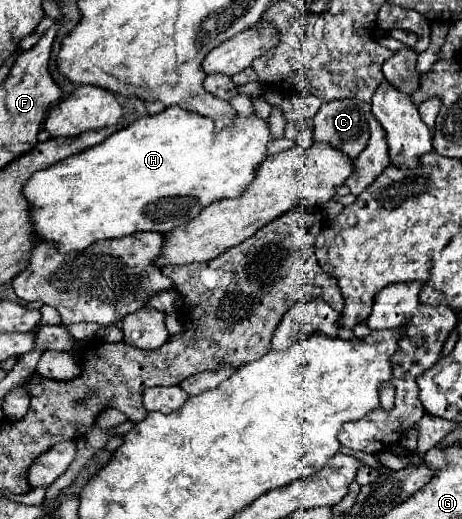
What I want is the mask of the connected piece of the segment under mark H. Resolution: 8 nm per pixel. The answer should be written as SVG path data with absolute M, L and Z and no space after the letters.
M166 108L164 112L160 114L154 114L154 116L144 116L144 118L136 118L132 120L128 126L124 126L122 130L110 134L104 142L92 146L92 148L86 148L78 154L72 154L68 156L66 160L60 160L56 164L52 164L50 168L46 170L40 170L36 174L32 174L32 178L24 184L22 188L22 194L24 198L28 200L30 204L30 218L32 218L32 228L36 230L36 238L38 242L52 242L56 244L58 252L66 254L66 252L72 252L72 250L84 250L88 248L90 244L98 242L98 240L108 240L108 238L122 238L122 236L130 236L134 232L142 232L142 230L152 230L152 232L160 232L160 234L166 234L170 232L172 228L176 226L182 226L186 222L190 222L192 218L196 218L200 214L200 210L216 200L222 200L222 198L238 198L242 194L242 190L252 182L254 178L254 172L256 168L264 162L266 158L266 144L268 140L272 140L270 136L270 130L268 130L268 124L256 116L250 116L250 118L244 118L244 116L236 116L234 118L234 126L230 126L228 130L216 130L214 128L214 122L210 118L204 118L200 114L192 114L192 112L186 112L182 108Z

